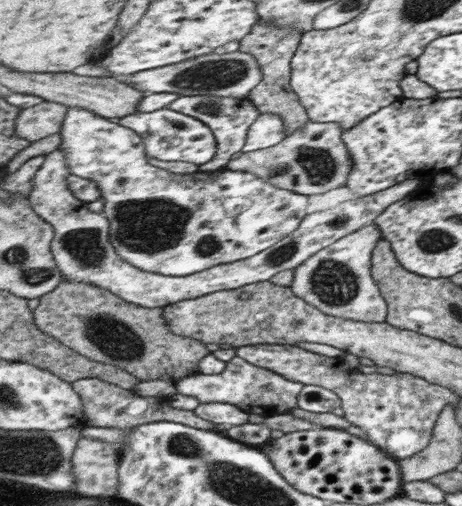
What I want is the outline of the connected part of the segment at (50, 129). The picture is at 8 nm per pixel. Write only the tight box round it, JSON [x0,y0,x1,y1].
[16,101,68,143]

